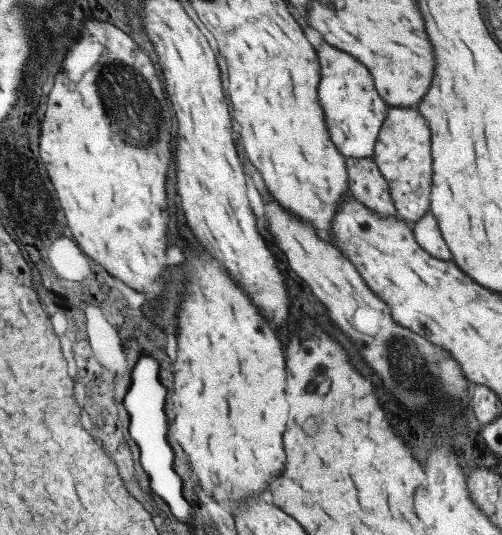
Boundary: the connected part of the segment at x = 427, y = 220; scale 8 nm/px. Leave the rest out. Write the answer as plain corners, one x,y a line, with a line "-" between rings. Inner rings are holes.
428,211
411,223
411,230
416,243
433,258
450,260
452,254
442,239
436,218

